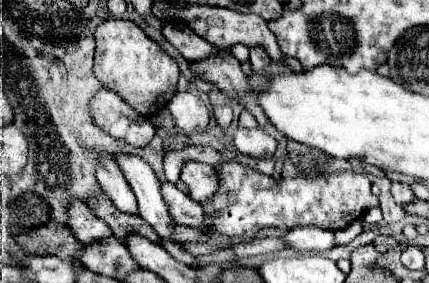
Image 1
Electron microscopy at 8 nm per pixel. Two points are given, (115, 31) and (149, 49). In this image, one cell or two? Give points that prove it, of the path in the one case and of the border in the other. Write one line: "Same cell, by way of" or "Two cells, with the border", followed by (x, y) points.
Same cell, by way of (141, 49)

